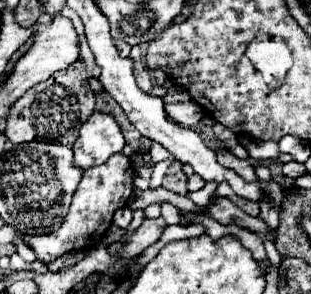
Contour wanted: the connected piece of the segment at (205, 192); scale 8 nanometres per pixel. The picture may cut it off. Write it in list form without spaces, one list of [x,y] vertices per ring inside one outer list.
[[[208,182],[202,190],[198,190],[196,192],[189,192],[186,196],[194,202],[197,206],[205,206],[210,201],[212,194],[214,194],[214,190],[216,190],[216,186],[218,184],[212,184],[212,182]]]

